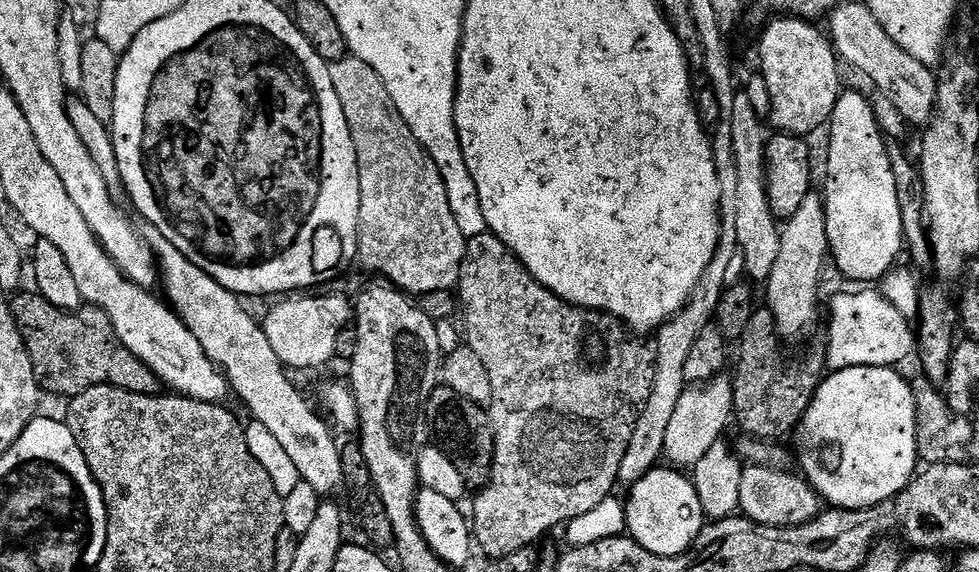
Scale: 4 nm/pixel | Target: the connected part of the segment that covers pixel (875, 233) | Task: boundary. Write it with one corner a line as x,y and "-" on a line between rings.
841,91
838,102
832,111
832,119
828,132
828,176
829,180
822,187
824,197
824,213
826,214
826,234
828,235
828,251
831,263
836,263
836,268
848,280
857,280
860,286
872,286
880,282
893,269
897,267
900,252
905,251
904,231
902,230
902,210
898,206
898,190
894,190
894,174
890,170
890,158
888,157
888,144
884,136
880,133
880,120
876,117
876,112
872,109
872,104
860,92

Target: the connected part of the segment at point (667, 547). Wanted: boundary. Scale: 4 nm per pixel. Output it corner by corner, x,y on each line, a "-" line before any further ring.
657,466
648,471
636,484
631,485
632,492
626,499
626,511
628,514
627,535
633,540
638,541
646,550
650,550
659,556
681,556
691,548
692,544
698,538
706,523
706,517
702,510
702,502
698,502
696,487
692,485
691,479
684,476
683,471
675,467

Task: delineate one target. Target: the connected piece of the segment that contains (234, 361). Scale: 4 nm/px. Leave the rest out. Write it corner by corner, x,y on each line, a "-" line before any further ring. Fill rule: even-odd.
145,223
143,227
144,241
152,247
152,252
156,256
158,276
162,281
162,288
164,284
165,293
163,292
163,295
166,297
167,303
180,317
181,322
188,327
190,334
194,334
194,338
198,338
198,342
202,342
202,350
206,350
209,358
224,373
231,391
235,396
237,394
241,402
252,411
251,419
257,424
266,426
266,430
270,430
270,434
274,434
274,438
278,438
278,442
285,447
286,454
292,459
294,466
298,466
301,480
310,482
310,486
314,486
314,490
318,490
321,498
331,497
328,495
338,491
344,484
344,460
340,457
340,448
336,445
335,438
332,437
333,429
330,427
329,421
319,411
316,413
308,405
307,398
292,385
292,380
288,377
291,375
281,364
278,354
274,354
274,346
270,346
270,338
266,338
261,321
255,320
240,305
243,304
241,297
226,290
214,278
210,278
210,274
206,274
198,266
194,266
194,262
190,262
190,258
186,258
186,254
182,254
182,250
178,250
178,246
174,246
174,242
166,242
166,238
162,238
162,230
158,230
150,223

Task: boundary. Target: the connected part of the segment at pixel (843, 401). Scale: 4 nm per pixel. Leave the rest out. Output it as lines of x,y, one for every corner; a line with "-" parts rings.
854,366
853,368
838,368
832,371
829,371
827,375
821,379
820,385
816,388
815,394
812,396
812,401
810,402
810,406
806,410
806,414
802,419
800,419
800,423
796,425
796,431
794,433
794,441
796,440
796,452
794,448
794,456
800,459
800,468
799,471
802,473
805,480
808,481
810,487
816,492
817,496
820,497
821,501
825,505
831,506
833,508
873,508
874,505
882,503
884,500
890,500
892,497
898,495
903,488
908,487
909,484
912,483
914,477
917,475
918,467
916,468
916,464
918,465
918,457
916,455
916,403
914,402
914,394
912,393
911,383
906,379
903,380
902,377
899,376
897,369
895,367
890,368
879,368
878,366

